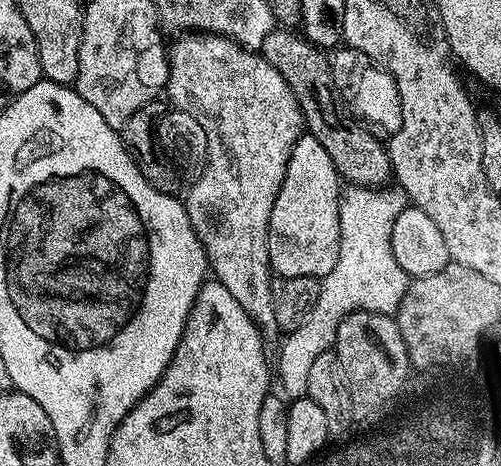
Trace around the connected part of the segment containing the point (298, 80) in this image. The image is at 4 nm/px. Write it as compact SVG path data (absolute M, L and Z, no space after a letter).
M275 28L264 36L261 55L280 72L296 98L305 129L332 156L339 175L350 184L386 184L391 181L390 155L387 147L373 138L371 131L351 111L338 93L338 85L330 71L330 59L301 33L290 28Z

